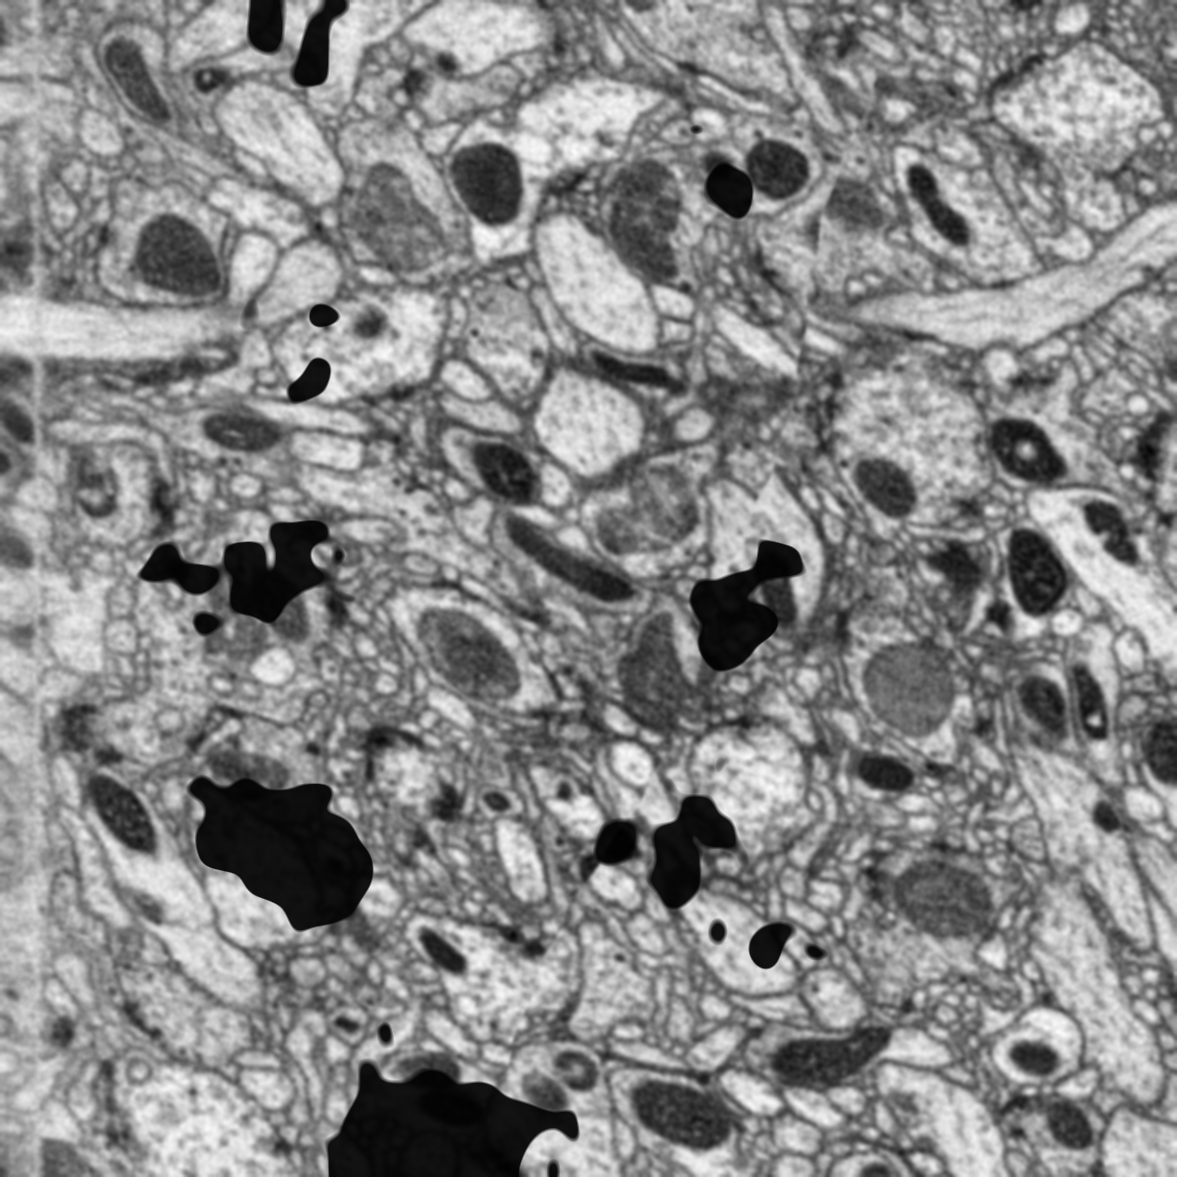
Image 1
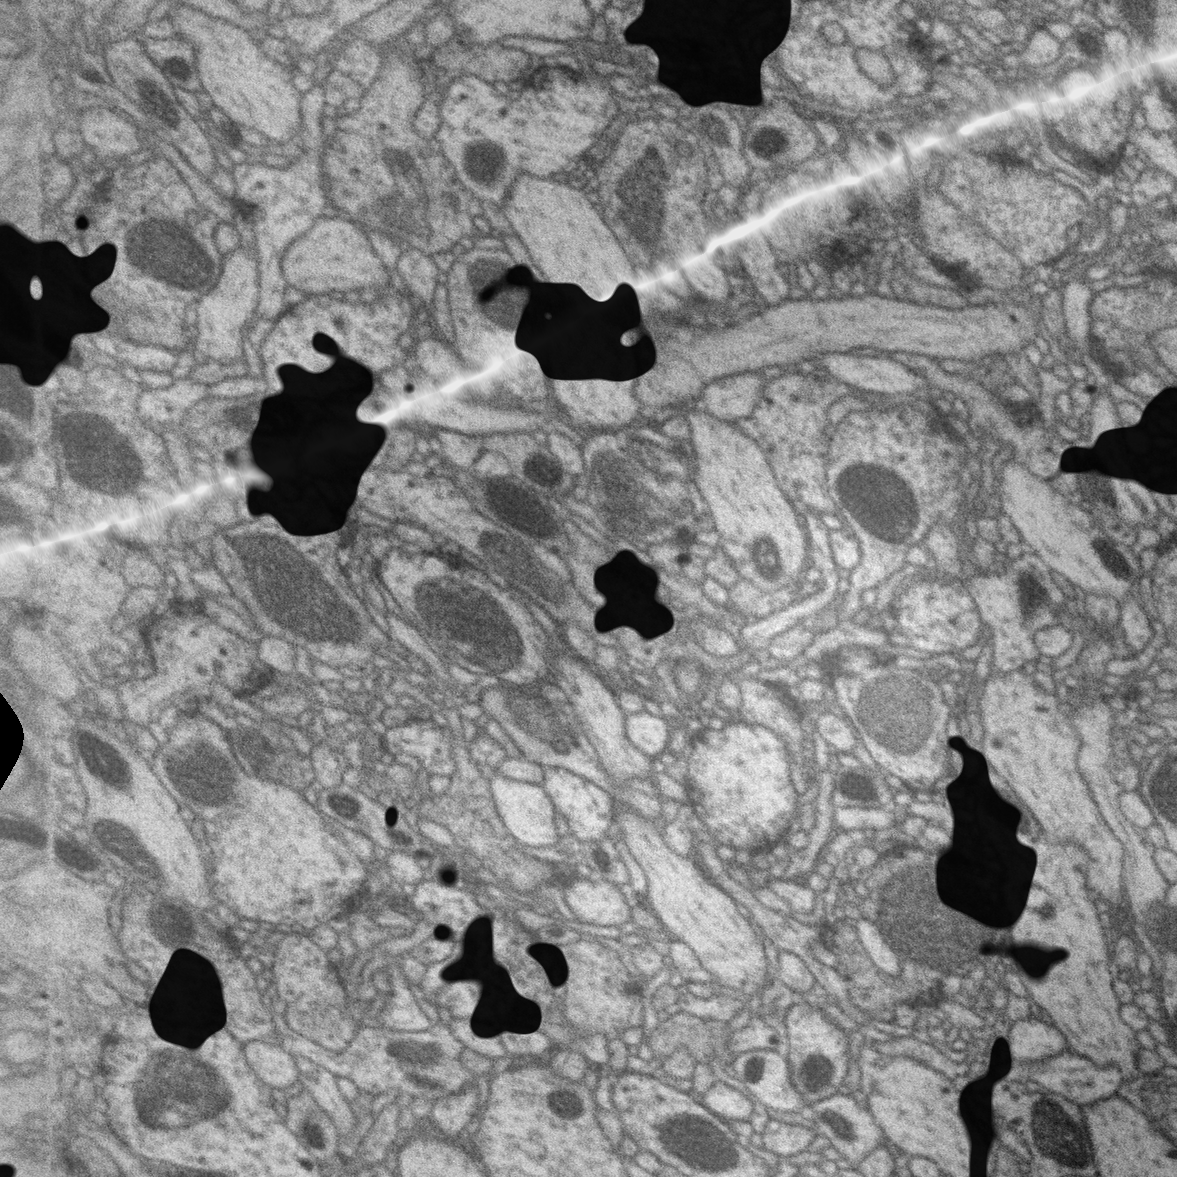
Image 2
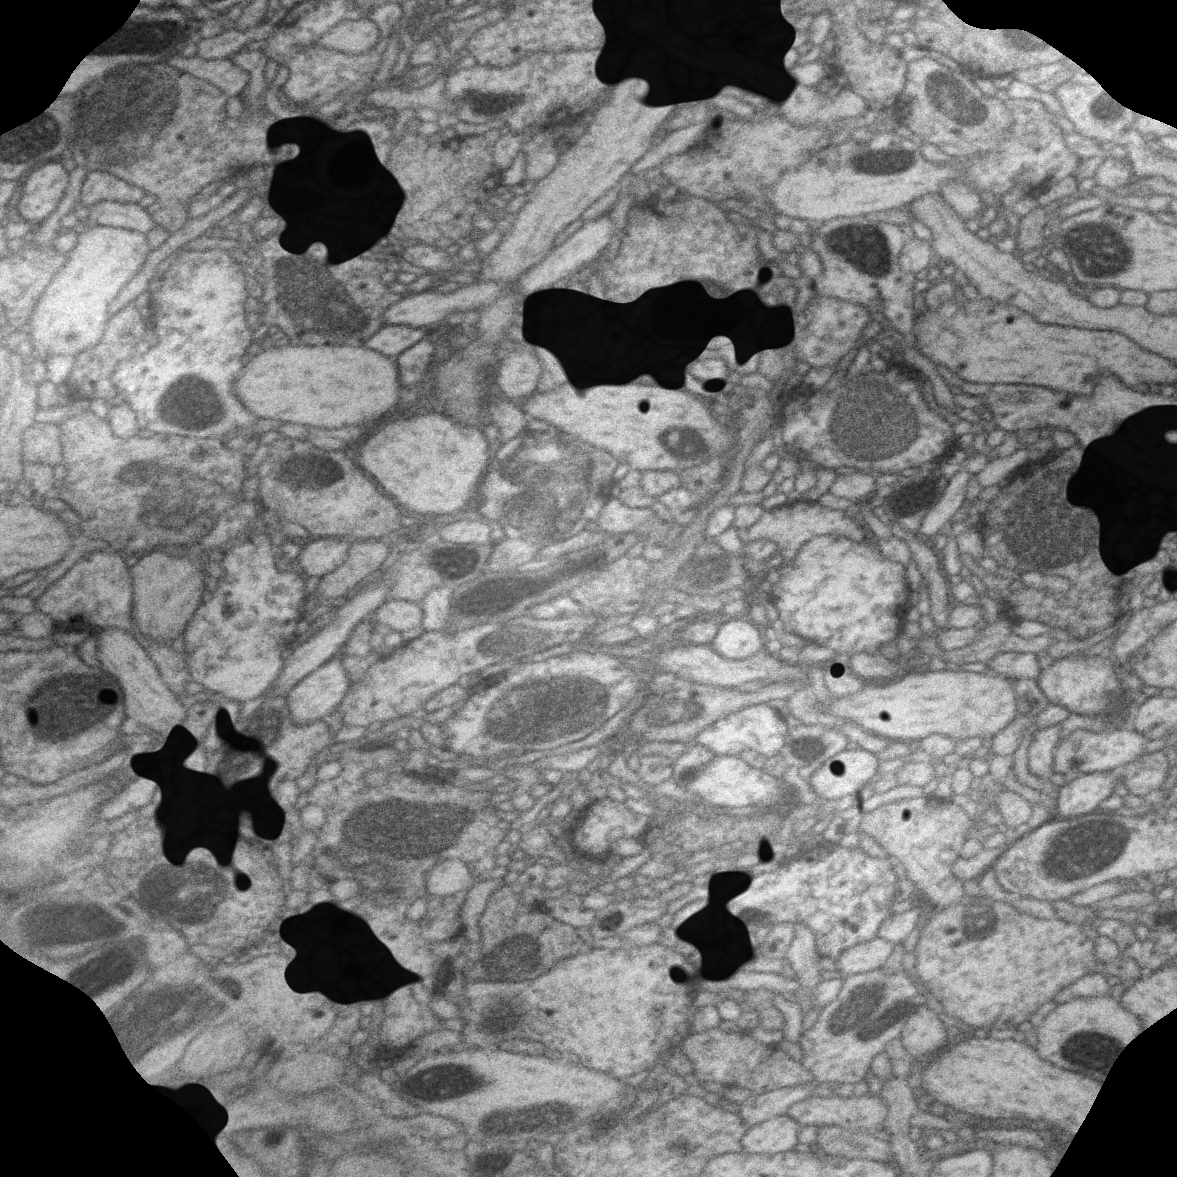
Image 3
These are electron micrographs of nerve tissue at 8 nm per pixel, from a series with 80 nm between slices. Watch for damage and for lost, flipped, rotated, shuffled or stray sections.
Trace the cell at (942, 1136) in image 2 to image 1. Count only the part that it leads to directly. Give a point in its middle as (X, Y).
(947, 1121)

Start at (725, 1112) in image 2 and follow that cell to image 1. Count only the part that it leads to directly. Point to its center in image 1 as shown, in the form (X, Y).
(755, 1095)

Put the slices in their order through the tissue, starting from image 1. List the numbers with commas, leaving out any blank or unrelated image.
1, 3, 2

